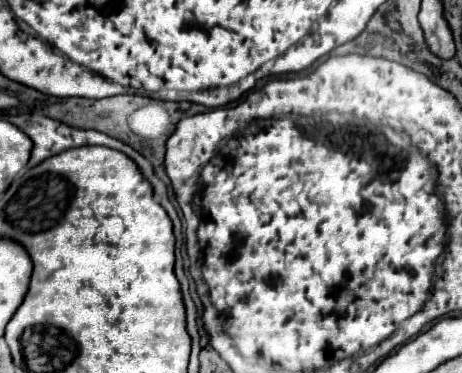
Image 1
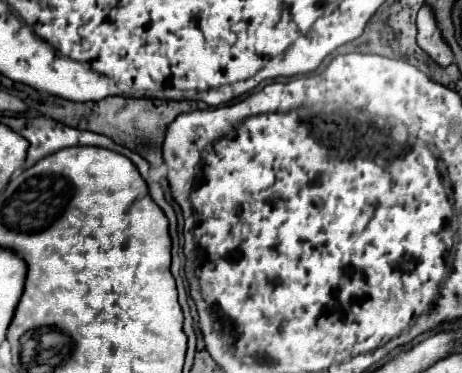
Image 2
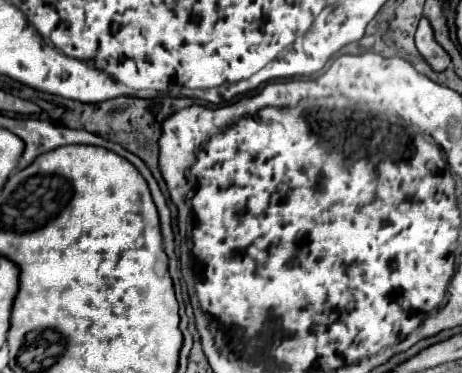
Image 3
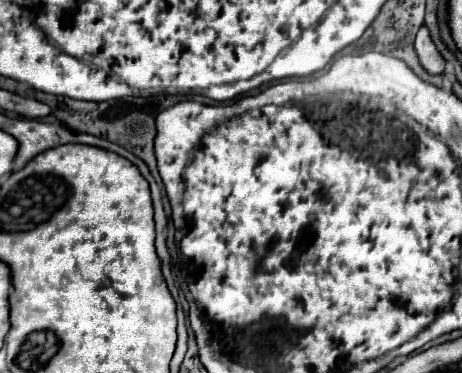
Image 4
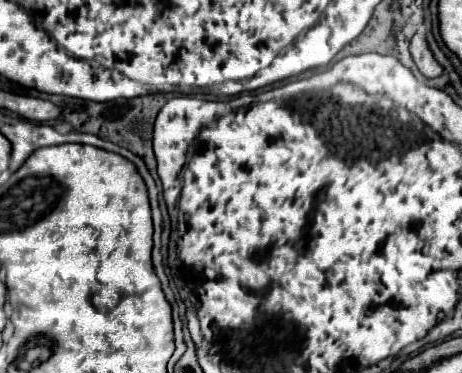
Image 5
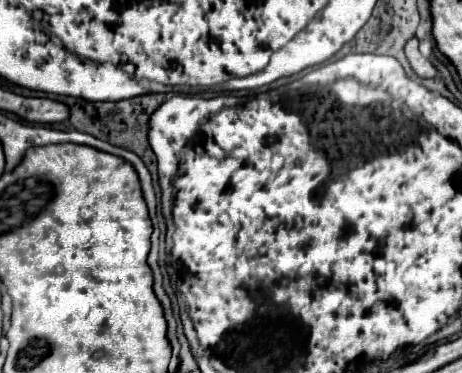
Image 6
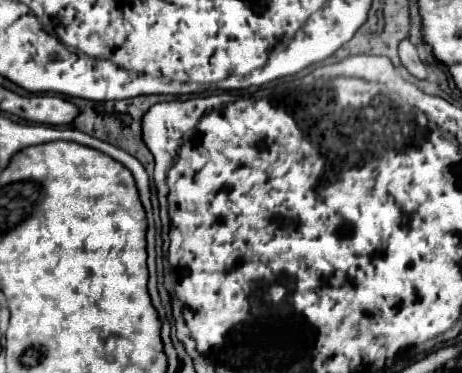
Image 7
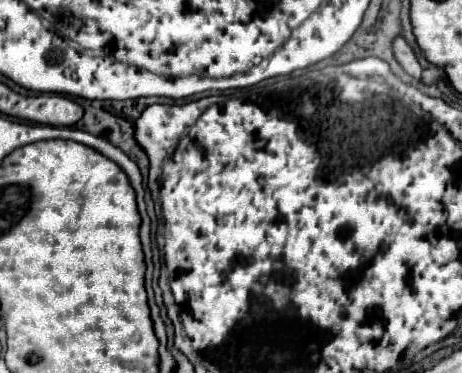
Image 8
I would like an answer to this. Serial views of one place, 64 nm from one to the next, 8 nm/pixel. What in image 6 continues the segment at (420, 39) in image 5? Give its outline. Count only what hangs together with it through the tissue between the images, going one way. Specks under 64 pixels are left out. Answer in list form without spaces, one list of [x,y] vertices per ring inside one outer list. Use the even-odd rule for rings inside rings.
[[[418,38],[408,40],[404,50],[406,50],[406,56],[410,60],[410,66],[414,68],[414,72],[420,78],[434,78],[438,74],[438,70],[432,66],[432,62],[420,54],[420,50],[418,50]]]

